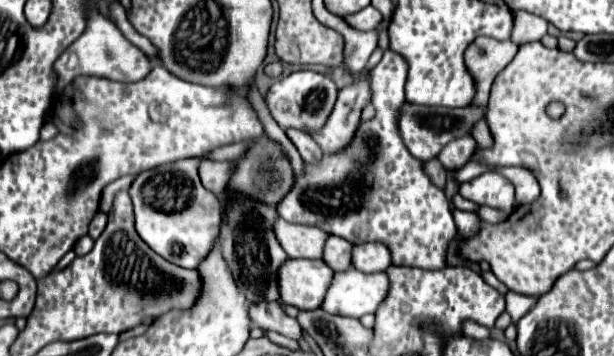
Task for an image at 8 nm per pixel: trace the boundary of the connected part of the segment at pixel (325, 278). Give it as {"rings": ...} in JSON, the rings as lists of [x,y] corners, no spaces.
{"rings":[[[288,259],[280,265],[280,303],[294,305],[300,311],[318,309],[332,283],[332,275],[334,271],[320,259]]]}

